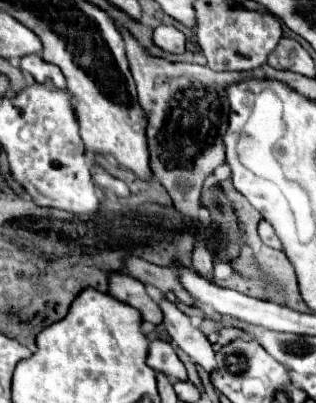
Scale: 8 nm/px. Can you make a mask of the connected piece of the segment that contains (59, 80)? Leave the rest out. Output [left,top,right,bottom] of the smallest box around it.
[21,54,65,88]

